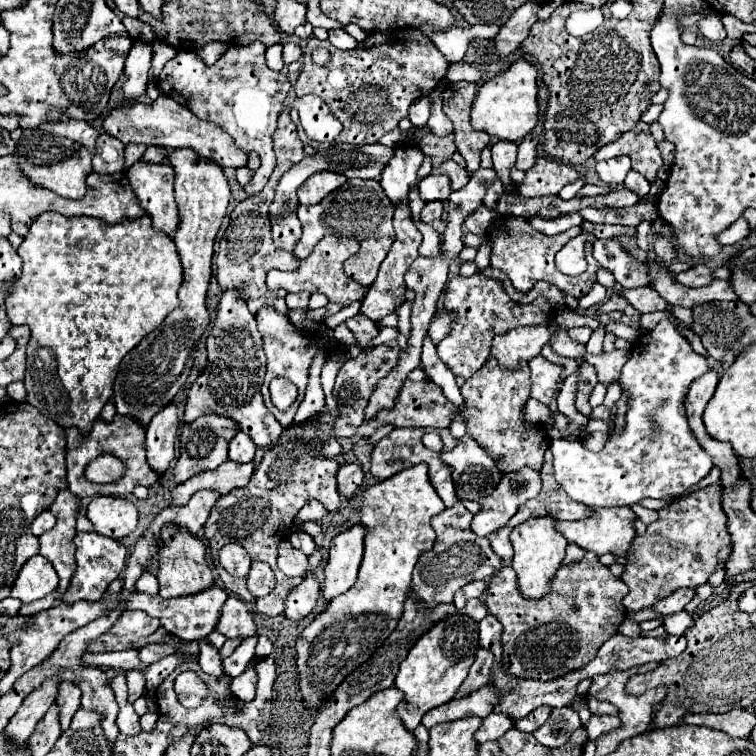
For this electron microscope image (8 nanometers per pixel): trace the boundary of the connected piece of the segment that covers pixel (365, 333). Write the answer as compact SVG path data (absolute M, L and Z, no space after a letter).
M357 312L353 318L347 318L345 326L357 336L357 346L365 346L379 332L375 328L375 322L371 318L365 318L361 312Z

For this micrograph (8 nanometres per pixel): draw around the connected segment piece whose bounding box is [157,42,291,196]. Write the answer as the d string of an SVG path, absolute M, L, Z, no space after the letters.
M253 42L247 46L229 46L229 50L213 64L207 66L201 56L193 50L179 50L175 60L159 74L159 90L165 96L171 96L181 106L189 108L197 118L215 122L221 126L236 146L243 152L257 152L261 158L259 170L253 174L251 184L245 186L249 196L255 196L267 184L275 168L275 152L271 148L271 136L277 126L277 116L281 104L291 90L289 78L283 72L275 72L265 62L267 46L263 42Z

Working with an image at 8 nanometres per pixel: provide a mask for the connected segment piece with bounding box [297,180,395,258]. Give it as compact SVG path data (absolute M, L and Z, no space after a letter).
M347 180L345 186L337 188L329 198L321 200L313 206L299 206L297 216L303 224L303 236L301 236L301 258L307 258L315 244L325 238L327 234L333 236L345 236L345 238L357 238L359 242L365 238L383 238L383 236L395 236L391 218L393 218L393 204L389 204L389 198L385 198L385 192L381 190L377 180Z

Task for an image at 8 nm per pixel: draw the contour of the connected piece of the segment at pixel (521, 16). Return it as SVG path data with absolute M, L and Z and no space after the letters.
M525 2L521 8L513 12L509 22L501 28L501 32L493 38L491 44L499 58L505 58L507 54L519 48L519 44L529 34L529 28L537 22L537 12L539 12L539 4L535 2Z

